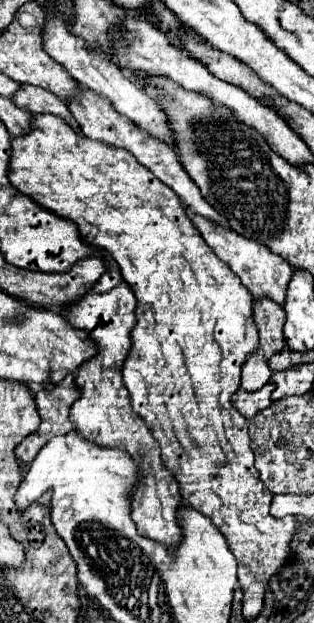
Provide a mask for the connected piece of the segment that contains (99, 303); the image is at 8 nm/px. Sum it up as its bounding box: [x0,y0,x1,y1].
[65,262,181,546]

